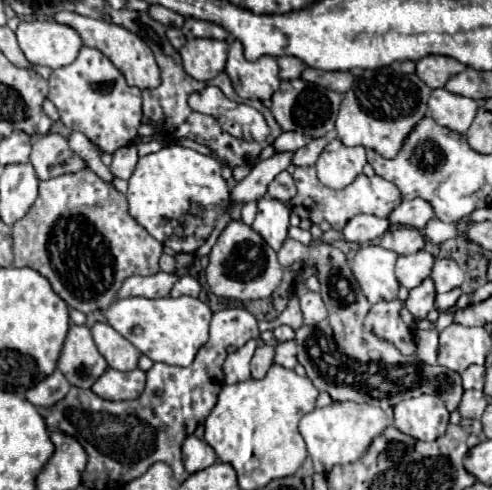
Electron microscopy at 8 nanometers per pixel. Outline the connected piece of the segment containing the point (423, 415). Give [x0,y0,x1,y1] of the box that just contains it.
[395,396,449,442]

